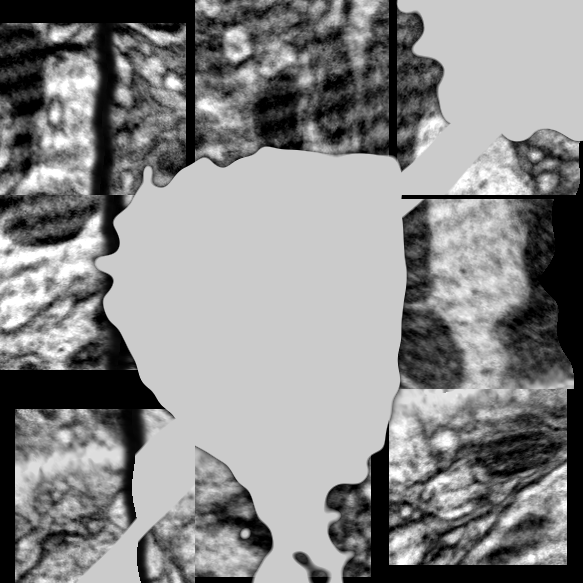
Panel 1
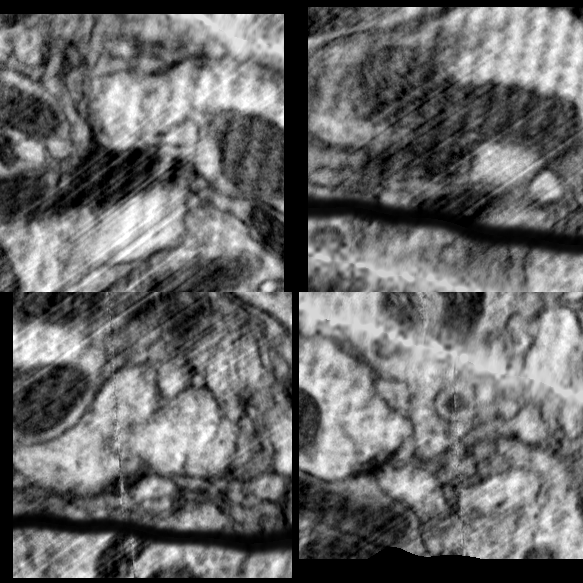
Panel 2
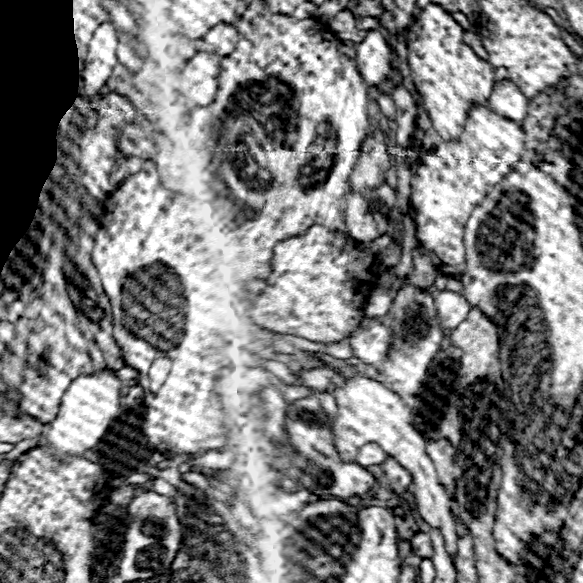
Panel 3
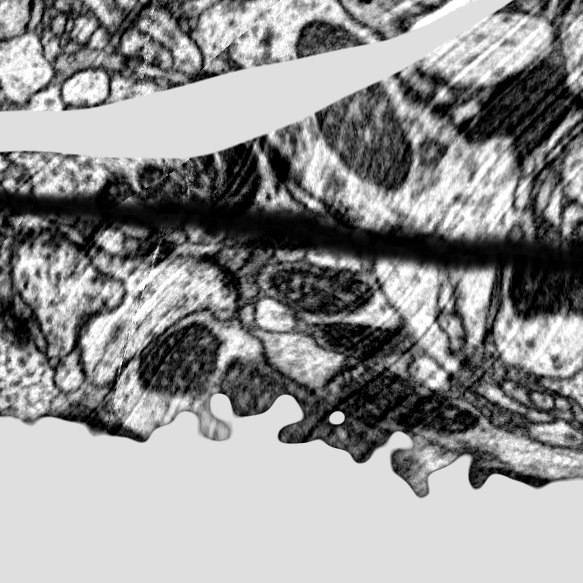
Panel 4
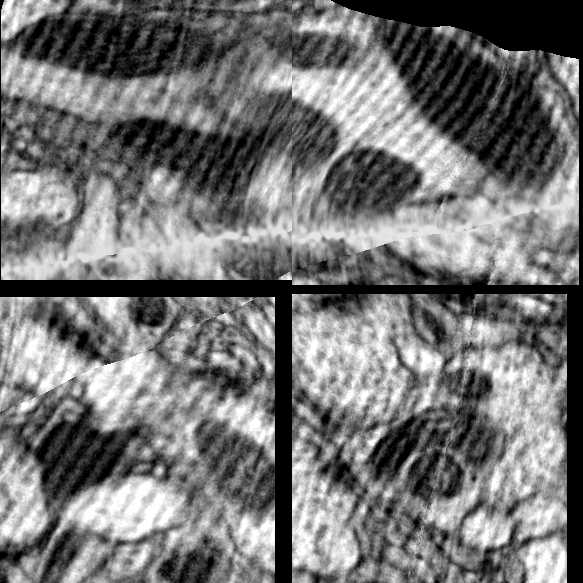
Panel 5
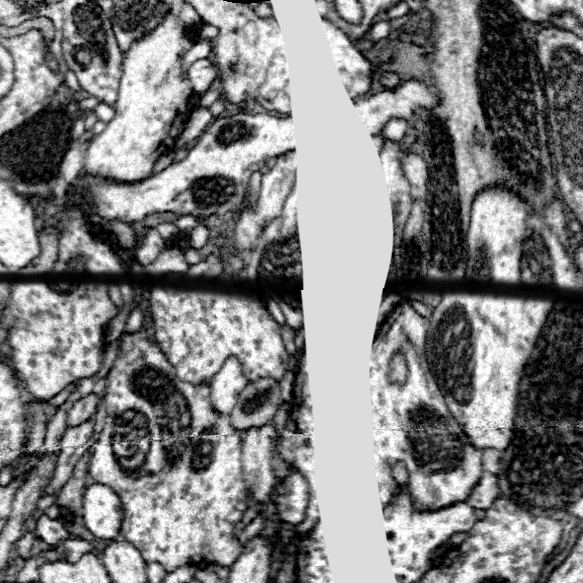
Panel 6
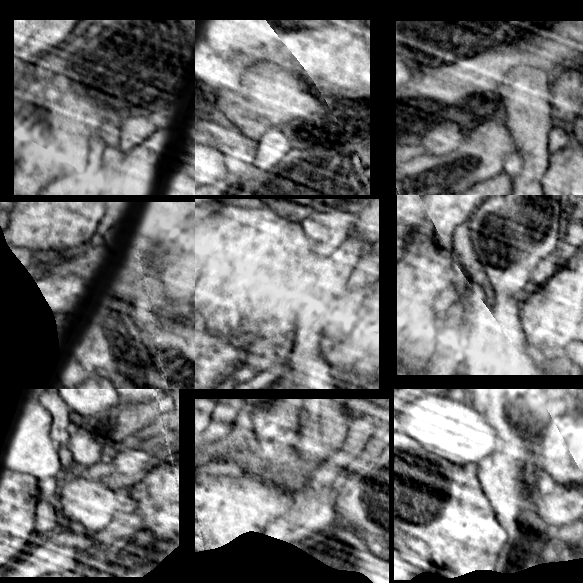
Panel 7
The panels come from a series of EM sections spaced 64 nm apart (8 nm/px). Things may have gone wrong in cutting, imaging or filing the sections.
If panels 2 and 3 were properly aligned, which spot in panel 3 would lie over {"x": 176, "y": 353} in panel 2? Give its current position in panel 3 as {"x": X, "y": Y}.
{"x": 526, "y": 98}

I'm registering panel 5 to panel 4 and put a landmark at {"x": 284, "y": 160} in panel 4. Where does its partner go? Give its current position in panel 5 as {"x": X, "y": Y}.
{"x": 333, "y": 469}

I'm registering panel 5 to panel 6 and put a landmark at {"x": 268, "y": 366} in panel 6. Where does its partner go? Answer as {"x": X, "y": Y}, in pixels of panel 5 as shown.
{"x": 405, "y": 312}

